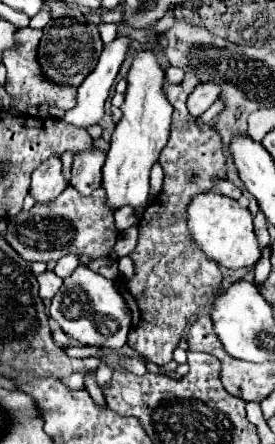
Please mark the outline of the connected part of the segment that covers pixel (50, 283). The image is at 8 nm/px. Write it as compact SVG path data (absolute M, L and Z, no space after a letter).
M44 271L42 275L38 275L38 283L40 283L40 297L44 301L52 299L56 291L62 287L62 279L54 271Z

